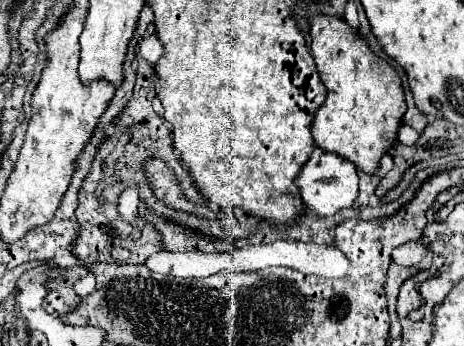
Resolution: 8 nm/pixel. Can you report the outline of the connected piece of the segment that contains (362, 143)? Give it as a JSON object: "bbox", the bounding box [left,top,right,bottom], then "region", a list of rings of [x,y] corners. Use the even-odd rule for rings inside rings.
{"bbox":[310,16,406,174],"region":[[[316,16],[310,22],[312,56],[318,66],[322,84],[326,86],[326,102],[318,108],[312,122],[316,148],[334,152],[350,160],[364,174],[374,174],[380,158],[396,144],[398,128],[406,112],[402,82],[386,60],[374,56],[366,40],[352,32],[338,16]]]}

